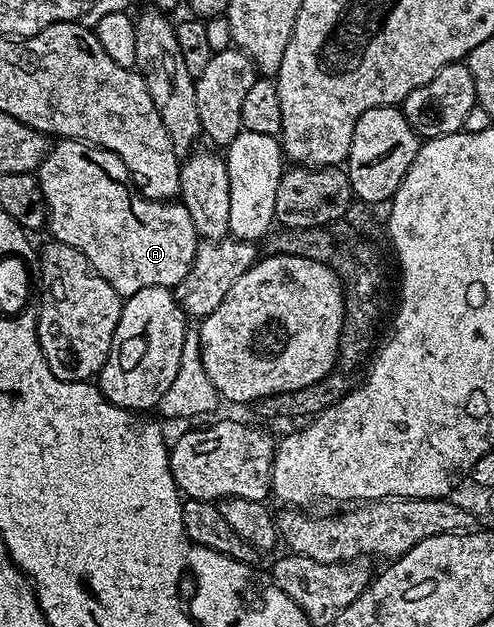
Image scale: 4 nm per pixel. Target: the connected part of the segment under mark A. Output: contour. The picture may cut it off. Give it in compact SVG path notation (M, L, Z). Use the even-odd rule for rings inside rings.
M59 138L58 143L47 150L44 161L38 166L36 178L43 201L46 204L45 226L59 243L68 245L80 253L116 289L116 293L129 297L149 287L171 289L192 269L200 238L189 217L188 209L181 201L144 199L132 186L130 170L116 157L116 153L82 143L79 139Z

